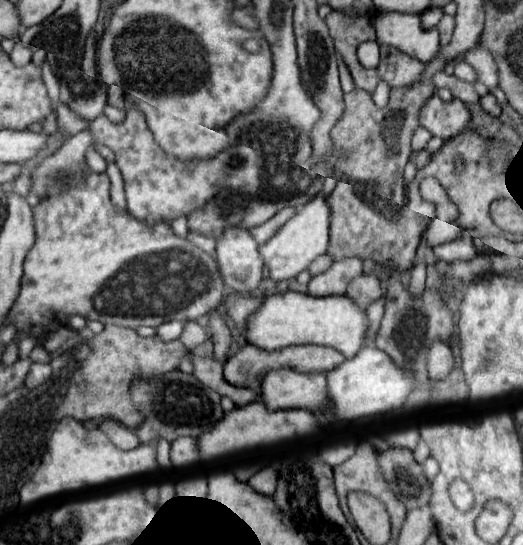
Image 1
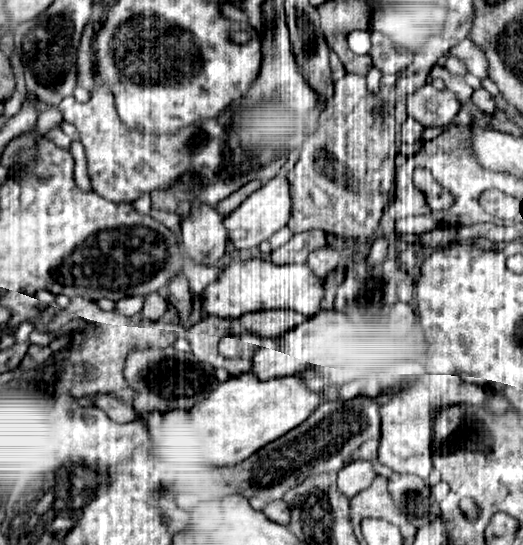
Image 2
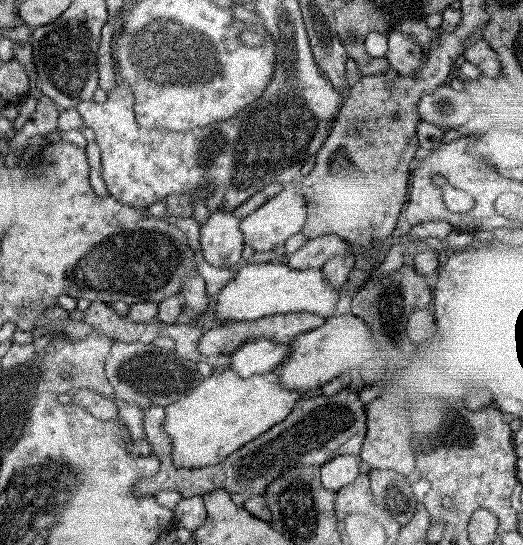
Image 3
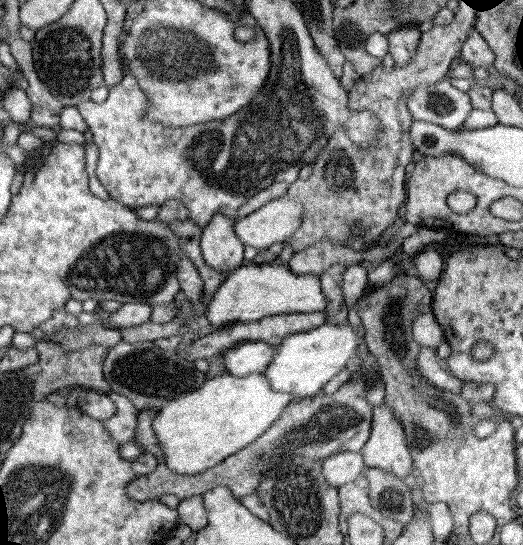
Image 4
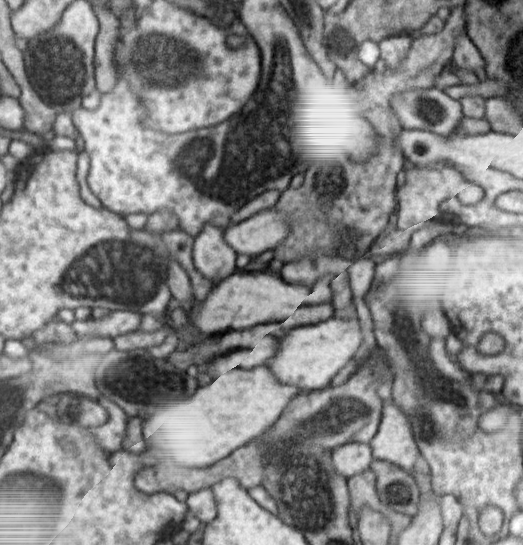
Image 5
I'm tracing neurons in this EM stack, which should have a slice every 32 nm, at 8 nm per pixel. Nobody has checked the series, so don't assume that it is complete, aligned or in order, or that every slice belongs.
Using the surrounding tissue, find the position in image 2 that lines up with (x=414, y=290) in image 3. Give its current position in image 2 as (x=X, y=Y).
(x=397, y=287)

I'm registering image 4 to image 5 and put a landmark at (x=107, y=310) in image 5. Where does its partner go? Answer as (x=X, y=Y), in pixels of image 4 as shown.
(x=115, y=302)

